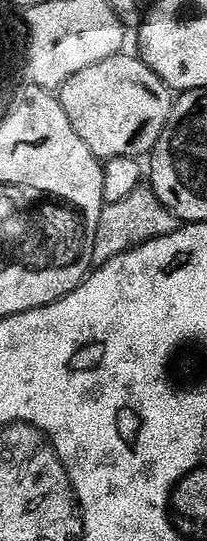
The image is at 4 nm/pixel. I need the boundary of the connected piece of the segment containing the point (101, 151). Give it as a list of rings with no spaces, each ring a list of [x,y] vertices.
[[[115,56],[108,60],[100,60],[100,64],[92,64],[84,68],[84,72],[76,72],[76,76],[69,78],[56,94],[68,124],[74,129],[74,134],[82,145],[99,160],[137,159],[138,154],[145,155],[153,151],[154,145],[162,134],[164,119],[168,113],[167,103],[162,103],[161,96],[150,87],[152,75],[143,64],[141,57],[122,57]]]

